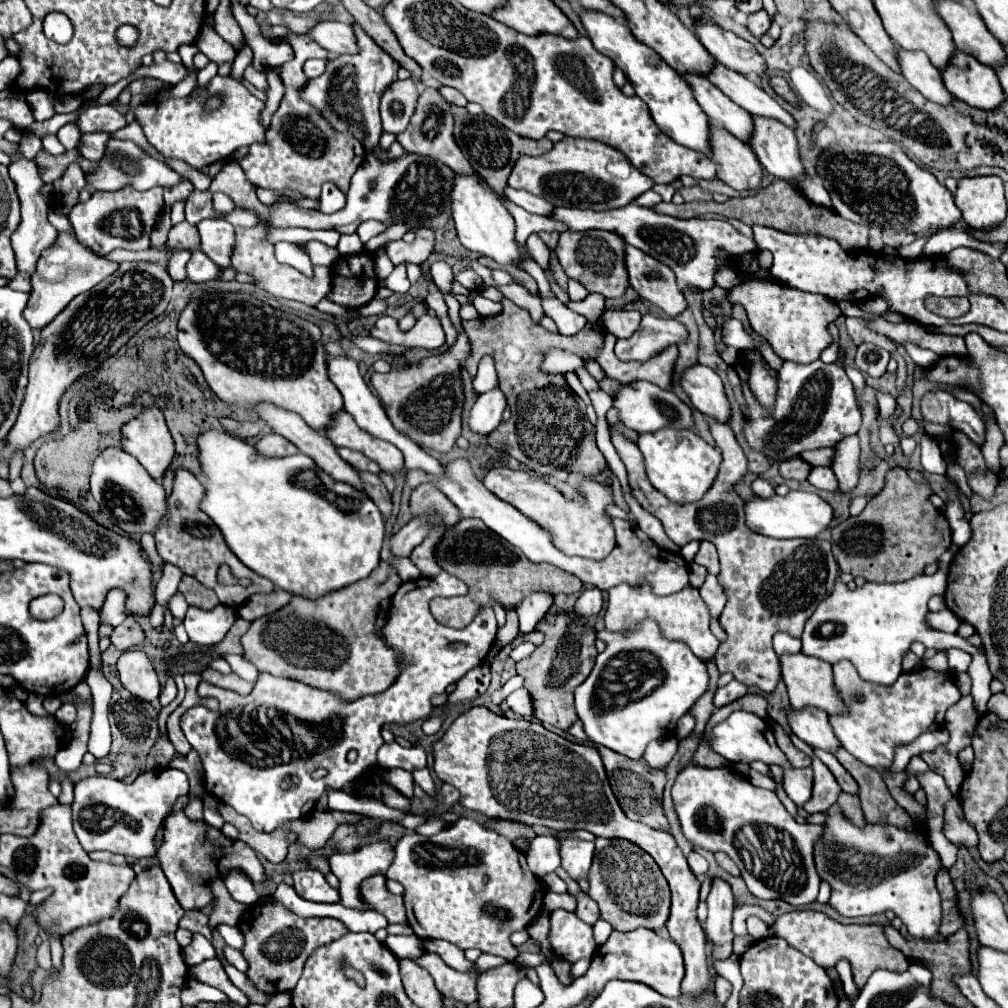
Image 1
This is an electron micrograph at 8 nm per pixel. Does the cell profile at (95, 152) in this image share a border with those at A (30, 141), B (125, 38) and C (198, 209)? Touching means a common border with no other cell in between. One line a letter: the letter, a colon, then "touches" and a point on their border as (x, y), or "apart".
A: apart
B: apart
C: apart

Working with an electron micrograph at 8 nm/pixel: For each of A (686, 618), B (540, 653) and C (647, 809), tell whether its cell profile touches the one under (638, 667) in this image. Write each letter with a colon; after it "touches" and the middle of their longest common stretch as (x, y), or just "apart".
A: touches (661, 635)
B: touches (581, 683)
C: touches (606, 747)

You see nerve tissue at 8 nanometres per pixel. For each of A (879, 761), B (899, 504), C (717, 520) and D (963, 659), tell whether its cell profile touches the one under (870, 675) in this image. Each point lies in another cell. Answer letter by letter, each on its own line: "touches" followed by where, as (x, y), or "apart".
A: touches (864, 679)
B: touches (894, 582)
C: touches (817, 606)
D: touches (965, 651)

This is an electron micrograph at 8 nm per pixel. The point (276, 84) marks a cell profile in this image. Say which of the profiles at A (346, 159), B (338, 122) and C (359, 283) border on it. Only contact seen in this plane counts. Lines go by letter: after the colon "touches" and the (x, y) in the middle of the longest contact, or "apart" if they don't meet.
A: touches (282, 97)
B: apart
C: apart

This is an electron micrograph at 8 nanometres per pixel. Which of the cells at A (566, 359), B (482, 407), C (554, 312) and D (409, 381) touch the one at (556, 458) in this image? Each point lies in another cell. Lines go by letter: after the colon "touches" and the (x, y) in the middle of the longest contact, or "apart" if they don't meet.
A: touches (562, 350)
B: touches (503, 392)
C: touches (573, 334)
D: touches (468, 342)

